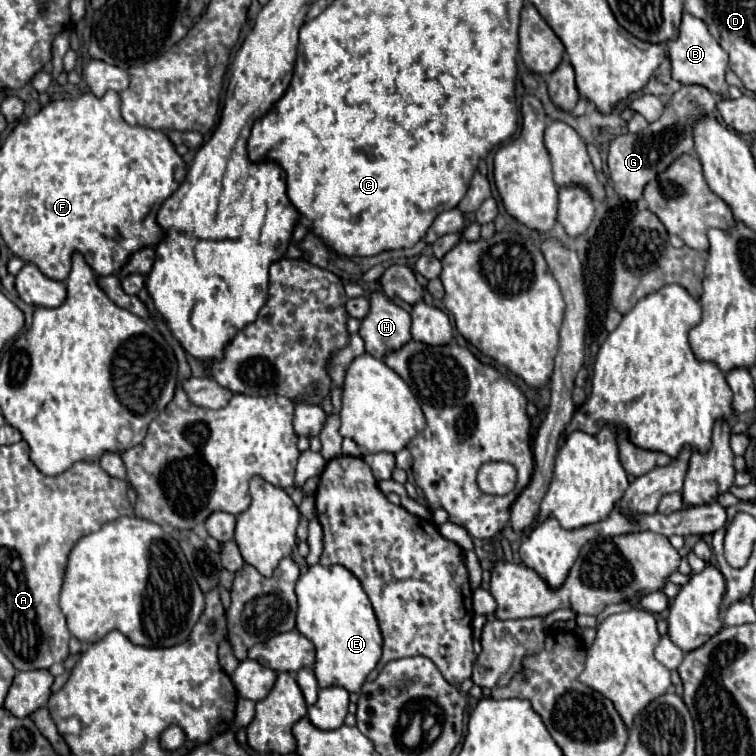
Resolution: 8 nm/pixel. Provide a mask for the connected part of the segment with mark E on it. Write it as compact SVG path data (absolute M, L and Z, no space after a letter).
M315 564L299 578L295 594L299 604L297 630L315 644L313 672L319 688L341 686L349 692L359 692L369 672L377 666L383 646L373 606L359 580L339 564L331 568Z

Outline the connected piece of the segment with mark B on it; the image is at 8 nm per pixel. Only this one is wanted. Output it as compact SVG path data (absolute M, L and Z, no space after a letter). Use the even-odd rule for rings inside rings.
M683 14L683 22L679 28L679 38L671 40L669 46L669 58L671 58L671 66L673 66L673 78L681 84L697 84L707 88L711 94L717 94L721 98L729 98L729 86L725 82L725 72L727 72L727 52L719 46L719 42L709 34L707 26L703 24L703 20L691 16L691 14Z

